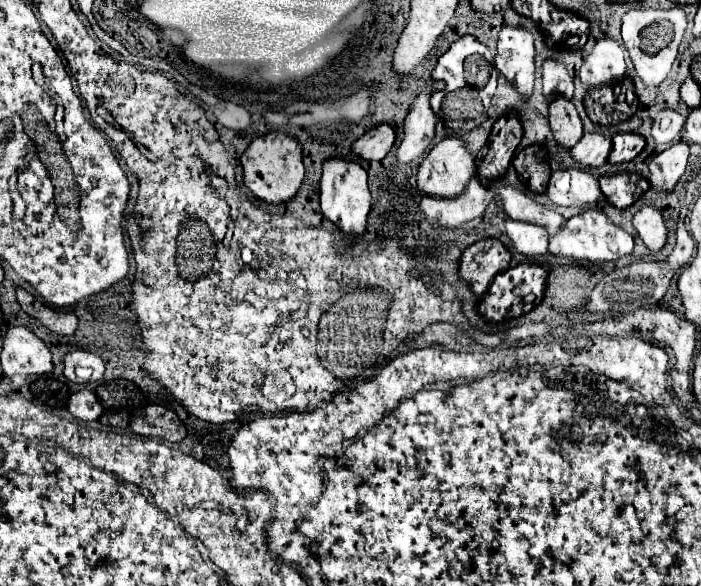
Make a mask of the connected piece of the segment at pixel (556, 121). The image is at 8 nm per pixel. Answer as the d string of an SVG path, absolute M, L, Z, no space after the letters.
M552 100L550 102L550 128L558 144L572 148L584 136L582 120L570 100Z

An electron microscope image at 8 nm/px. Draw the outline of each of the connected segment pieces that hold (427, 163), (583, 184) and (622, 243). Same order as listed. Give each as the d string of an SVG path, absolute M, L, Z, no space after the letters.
M458 136L436 144L418 168L418 190L426 196L456 198L472 180L474 158Z
M568 168L554 172L548 190L548 198L556 206L588 206L602 198L598 180L586 168Z
M584 210L582 214L572 216L566 228L562 228L560 236L550 236L550 254L572 260L610 262L630 254L632 250L634 250L634 238L620 226L612 224L600 210Z

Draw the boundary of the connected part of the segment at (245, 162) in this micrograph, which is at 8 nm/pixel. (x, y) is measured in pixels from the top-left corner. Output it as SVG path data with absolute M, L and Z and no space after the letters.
M282 132L264 134L246 148L240 162L244 168L244 184L256 198L268 204L282 204L298 194L304 178L304 164L302 164L302 150L294 138Z

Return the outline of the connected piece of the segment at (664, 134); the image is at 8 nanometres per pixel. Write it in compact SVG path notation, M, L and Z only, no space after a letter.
M662 110L652 124L652 138L656 144L672 144L684 128L684 118L676 110Z

